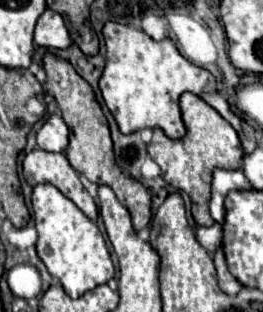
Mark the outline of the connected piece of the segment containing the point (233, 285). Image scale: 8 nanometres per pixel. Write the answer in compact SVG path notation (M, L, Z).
M220 246L214 254L214 264L216 264L216 272L218 272L218 284L226 294L238 294L242 290L242 284L228 272L225 256Z

